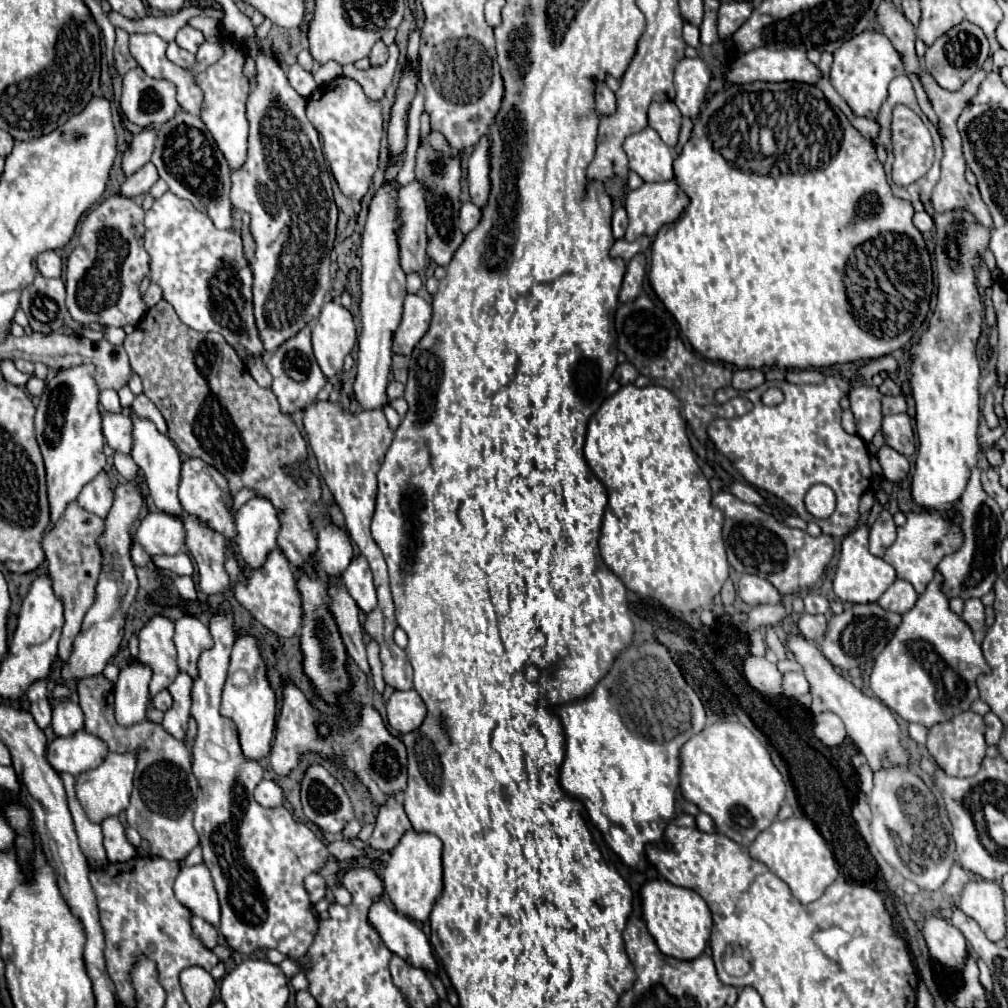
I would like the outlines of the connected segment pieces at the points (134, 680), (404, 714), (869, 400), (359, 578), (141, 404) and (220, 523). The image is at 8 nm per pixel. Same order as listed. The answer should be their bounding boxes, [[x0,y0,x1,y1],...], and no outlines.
[[114,658,152,726],[386,690,426,734],[850,384,882,444],[342,556,378,614],[132,394,166,434],[178,458,236,538]]

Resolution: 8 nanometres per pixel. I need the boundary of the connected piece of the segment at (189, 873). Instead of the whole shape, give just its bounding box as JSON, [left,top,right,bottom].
[174,864,220,926]

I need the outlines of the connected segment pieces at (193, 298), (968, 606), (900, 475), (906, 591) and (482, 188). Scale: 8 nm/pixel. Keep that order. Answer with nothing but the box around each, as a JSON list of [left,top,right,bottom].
[[144,192,262,358],[962,598,984,632],[878,446,908,482],[878,580,918,614],[468,136,490,208]]

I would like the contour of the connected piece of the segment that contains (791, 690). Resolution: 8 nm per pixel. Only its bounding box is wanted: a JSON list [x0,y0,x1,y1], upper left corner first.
[784,672,810,698]

